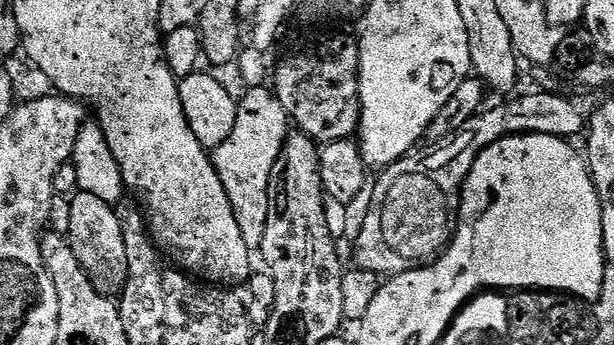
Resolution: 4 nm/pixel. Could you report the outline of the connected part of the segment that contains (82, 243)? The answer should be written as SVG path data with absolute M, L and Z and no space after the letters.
M81 191L75 192L70 201L70 233L68 240L76 259L80 259L80 267L88 275L92 287L105 297L114 299L126 287L128 275L128 255L124 247L122 221L119 220L115 206Z

